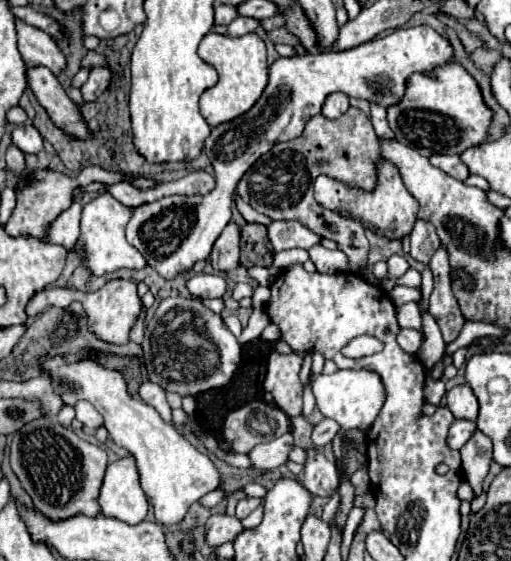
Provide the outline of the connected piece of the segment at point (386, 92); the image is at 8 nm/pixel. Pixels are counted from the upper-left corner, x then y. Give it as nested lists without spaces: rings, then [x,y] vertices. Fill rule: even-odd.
[[[415,26],[415,28],[397,28],[385,38],[371,40],[369,44],[361,44],[361,48],[351,48],[349,52],[323,52],[323,54],[303,54],[293,58],[279,58],[269,68],[268,83],[263,96],[257,100],[257,104],[243,116],[219,124],[211,130],[211,134],[205,140],[205,154],[209,156],[217,186],[209,196],[167,196],[151,204],[143,204],[139,208],[133,208],[133,218],[127,224],[127,240],[149,260],[149,266],[155,268],[163,278],[173,278],[179,272],[191,270],[195,262],[209,258],[211,248],[223,228],[231,220],[231,202],[235,188],[241,180],[241,176],[257,162],[265,152],[273,148],[273,144],[293,140],[301,136],[305,124],[309,118],[317,116],[321,112],[321,106],[325,102],[325,96],[329,92],[345,92],[349,98],[365,98],[375,100],[377,104],[389,108],[389,104],[397,104],[401,100],[401,92],[405,92],[405,80],[413,72],[431,72],[437,64],[447,64],[453,58],[453,48],[447,38],[439,36],[431,26]]]

